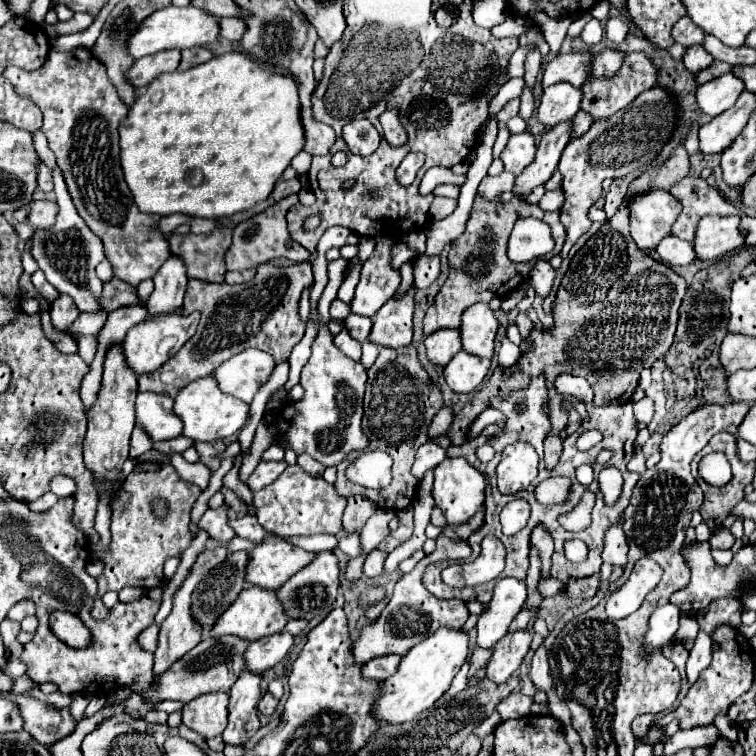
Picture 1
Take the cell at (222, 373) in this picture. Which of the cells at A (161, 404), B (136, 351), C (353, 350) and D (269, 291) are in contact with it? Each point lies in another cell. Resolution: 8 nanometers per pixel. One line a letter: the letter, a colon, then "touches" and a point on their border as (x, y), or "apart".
A: apart
B: apart
C: apart
D: touches (247, 349)

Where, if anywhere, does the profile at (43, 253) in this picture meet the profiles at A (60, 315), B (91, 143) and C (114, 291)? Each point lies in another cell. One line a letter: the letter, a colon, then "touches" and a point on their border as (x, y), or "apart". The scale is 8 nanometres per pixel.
A: touches (73, 300)
B: touches (78, 214)
C: touches (98, 296)

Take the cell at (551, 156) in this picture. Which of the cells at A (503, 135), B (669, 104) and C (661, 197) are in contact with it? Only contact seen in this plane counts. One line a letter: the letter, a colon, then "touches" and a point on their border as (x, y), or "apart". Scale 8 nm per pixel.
A: apart
B: touches (561, 153)
C: apart

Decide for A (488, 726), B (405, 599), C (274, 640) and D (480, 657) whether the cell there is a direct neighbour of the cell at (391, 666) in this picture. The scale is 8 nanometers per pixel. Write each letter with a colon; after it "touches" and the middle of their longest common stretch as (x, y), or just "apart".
A: apart
B: touches (382, 655)
C: apart
D: apart

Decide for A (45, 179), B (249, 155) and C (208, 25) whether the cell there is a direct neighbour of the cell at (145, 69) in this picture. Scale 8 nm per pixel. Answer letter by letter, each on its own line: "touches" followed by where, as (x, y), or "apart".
A: apart
B: touches (158, 75)
C: touches (159, 51)

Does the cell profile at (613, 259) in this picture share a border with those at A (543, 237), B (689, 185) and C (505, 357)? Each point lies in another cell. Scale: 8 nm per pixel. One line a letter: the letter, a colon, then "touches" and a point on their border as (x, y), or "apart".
A: apart
B: touches (678, 181)
C: touches (512, 366)

